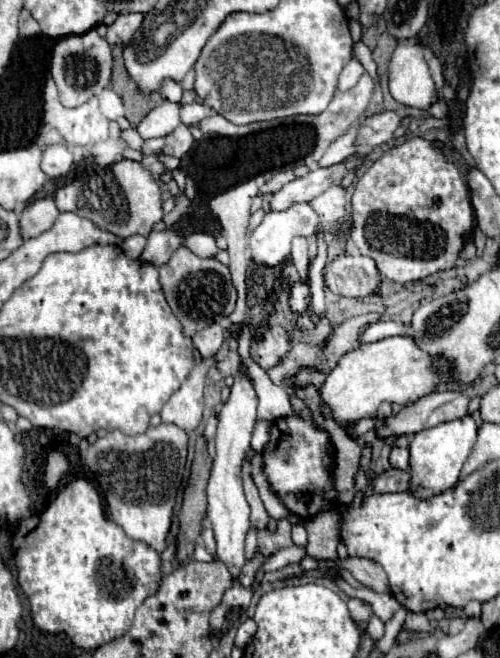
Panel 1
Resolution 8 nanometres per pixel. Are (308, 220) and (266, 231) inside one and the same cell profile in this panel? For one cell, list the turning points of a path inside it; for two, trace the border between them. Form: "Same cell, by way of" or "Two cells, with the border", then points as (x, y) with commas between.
Same cell, by way of (286, 222)

